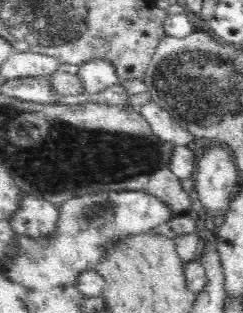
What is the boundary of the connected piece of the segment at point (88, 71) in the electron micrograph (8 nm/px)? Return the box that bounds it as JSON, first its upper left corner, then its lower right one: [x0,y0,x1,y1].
[76,60,120,96]

